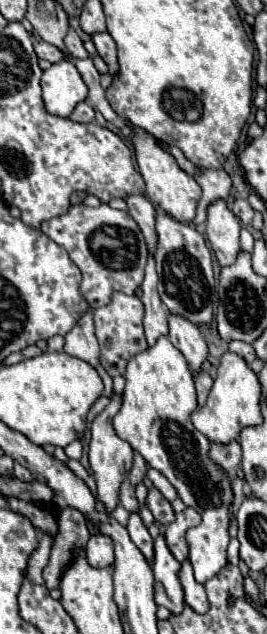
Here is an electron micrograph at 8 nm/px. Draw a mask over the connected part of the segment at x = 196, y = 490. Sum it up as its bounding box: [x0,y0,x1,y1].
[113,337,233,583]

